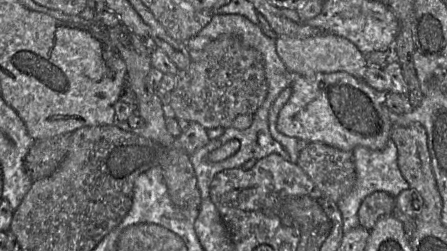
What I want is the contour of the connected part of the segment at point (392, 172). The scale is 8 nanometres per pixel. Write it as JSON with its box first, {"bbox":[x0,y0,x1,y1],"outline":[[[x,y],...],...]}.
{"bbox":[337,138,410,233],"outline":[[[391,138],[381,150],[371,150],[362,146],[356,147],[353,150],[353,157],[356,170],[355,185],[347,195],[337,202],[342,216],[344,233],[359,226],[358,210],[365,197],[376,191],[384,191],[392,197],[397,197],[402,191],[410,188],[398,167],[397,149]]]}

